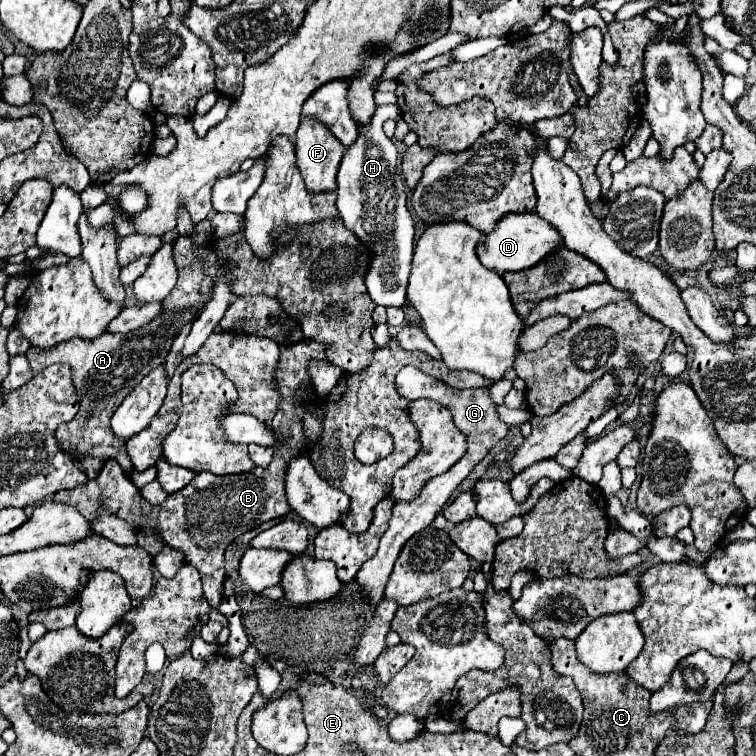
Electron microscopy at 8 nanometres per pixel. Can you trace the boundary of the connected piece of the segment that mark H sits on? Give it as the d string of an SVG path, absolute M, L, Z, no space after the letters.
M397 104L380 105L368 123L358 125L356 141L346 149L338 169L336 207L344 225L374 253L370 273L366 273L366 287L376 305L404 307L406 285L414 249L414 223L406 207L406 185L396 165L396 147L384 135L382 123L386 119L400 119Z

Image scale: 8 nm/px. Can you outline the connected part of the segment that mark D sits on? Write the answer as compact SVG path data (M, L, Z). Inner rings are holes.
M534 211L530 213L508 213L502 219L498 219L496 227L490 233L484 233L484 241L478 245L478 259L484 267L506 273L506 271L522 271L530 265L536 265L542 257L550 255L560 245L562 237L556 233L556 229L550 227L550 223L542 221Z

